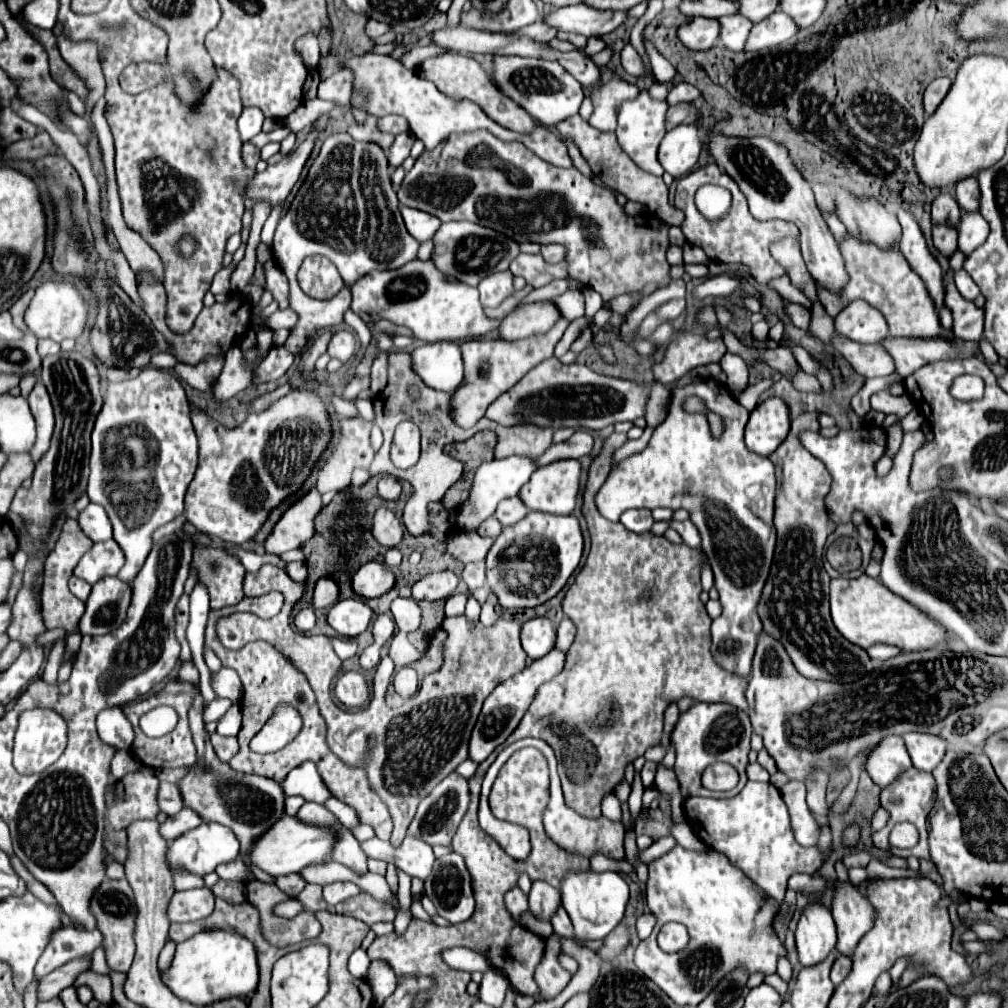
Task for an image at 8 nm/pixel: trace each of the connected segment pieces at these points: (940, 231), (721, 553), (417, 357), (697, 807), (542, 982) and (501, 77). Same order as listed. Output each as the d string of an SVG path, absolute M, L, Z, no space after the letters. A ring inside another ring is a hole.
M947 223L933 225L933 243L941 253L949 257L957 249L957 227L951 227Z
M711 379L673 391L667 419L653 431L645 451L621 461L595 499L597 509L609 521L619 521L621 513L633 507L683 507L691 513L691 521L697 525L703 539L703 551L713 567L715 587L723 605L723 613L711 625L711 653L723 669L743 677L751 671L755 647L763 631L755 607L769 575L777 543L775 527L763 519L773 517L773 463L747 451L743 443L747 419L749 411L733 399L725 385ZM687 397L699 397L709 411L723 417L725 433L721 439L713 439L709 433L705 413L689 413L683 409Z
M427 343L411 353L415 373L437 391L453 391L463 381L463 357L457 343Z
M749 781L733 799L687 797L683 809L693 833L705 845L711 845L711 849L725 853L731 863L735 863L767 897L775 899L779 905L783 905L785 899L787 879L795 871L815 873L833 853L833 847L823 853L817 845L803 847L793 839L788 808L781 799L779 789L771 783Z
M551 935L547 941L547 949L545 955L535 971L535 979L539 983L539 989L543 991L545 999L553 999L555 995L559 995L565 985L569 983L571 975L569 971L565 971L559 965L559 955L561 955L561 943L559 943L559 935Z
M495 55L491 81L499 87L499 91L503 95L507 95L517 105L521 105L543 127L555 127L555 123L575 115L585 97L581 83L575 77L567 75L567 71L563 71L563 67L555 61L513 57L513 55L509 55L509 57ZM531 85L535 85L535 87L531 87Z

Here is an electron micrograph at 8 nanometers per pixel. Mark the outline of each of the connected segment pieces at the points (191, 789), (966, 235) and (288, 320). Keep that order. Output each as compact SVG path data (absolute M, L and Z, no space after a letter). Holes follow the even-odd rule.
M183 663L181 671L179 671L179 679L193 685L197 691L197 695L193 697L191 709L189 709L189 723L191 723L193 739L197 745L199 763L193 765L191 775L187 775L187 779L183 779L183 783L179 785L183 791L185 805L191 807L193 811L197 811L205 821L215 821L215 823L231 827L241 843L243 863L253 871L256 879L266 883L274 883L274 877L257 869L255 865L251 865L249 853L251 853L255 841L285 815L285 793L277 781L273 781L269 777L261 777L261 775L235 773L227 763L217 759L213 745L211 745L211 735L205 731L205 721L203 721L205 699L199 691L199 671L193 663ZM203 765L205 765L205 771L203 771Z
M961 213L959 221L959 247L965 255L969 255L975 247L979 247L989 235L989 223L981 213Z
M277 309L269 319L267 319L267 325L271 327L271 329L281 329L281 327L285 327L285 329L291 329L293 325L295 325L295 311L291 311L291 309Z

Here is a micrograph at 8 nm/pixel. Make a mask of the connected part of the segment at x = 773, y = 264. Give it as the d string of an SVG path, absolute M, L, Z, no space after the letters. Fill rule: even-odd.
M715 163L699 167L697 171L691 171L689 175L677 179L675 207L685 213L685 219L681 223L681 231L683 231L685 239L691 245L701 247L709 259L715 259L715 261L721 261L721 263L743 263L743 265L747 265L751 277L759 285L763 285L767 289L771 289L771 281L773 279L787 275L787 271L771 257L769 247L771 247L771 243L775 243L779 239L785 239L785 237L799 239L797 225L795 223L787 223L787 221L757 221L755 217L751 217L751 213L747 209L745 195L739 191L735 181L727 173L723 173ZM699 183L713 183L713 185L721 185L721 187L731 191L733 205L731 205L731 211L729 211L727 219L717 221L717 223L709 223L707 219L701 217L701 213L693 205L693 195L699 189Z

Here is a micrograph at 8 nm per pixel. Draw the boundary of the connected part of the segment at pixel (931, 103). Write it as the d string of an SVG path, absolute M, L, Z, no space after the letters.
M939 77L939 79L935 79L935 81L929 83L929 87L925 89L925 101L923 101L927 115L935 113L935 109L945 99L949 87L951 87L951 79L947 79L947 77Z

